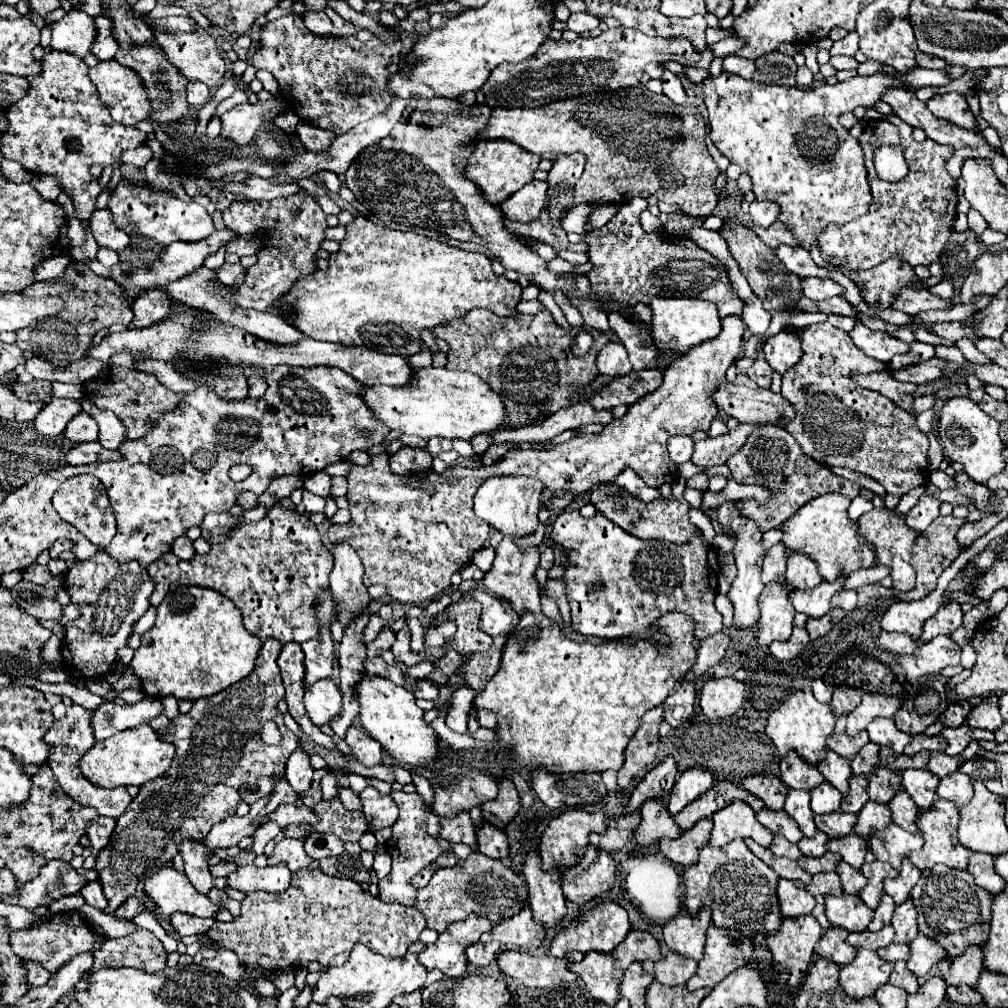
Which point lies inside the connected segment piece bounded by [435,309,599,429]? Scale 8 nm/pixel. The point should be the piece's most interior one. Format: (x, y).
(527, 359)

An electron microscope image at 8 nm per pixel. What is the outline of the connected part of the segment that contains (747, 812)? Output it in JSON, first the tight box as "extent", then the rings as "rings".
{"extent":[709,801,773,847],"rings":[[[733,801],[731,805],[727,805],[725,809],[719,809],[713,815],[713,829],[711,829],[709,843],[713,847],[723,847],[725,843],[737,837],[739,839],[751,837],[763,847],[769,847],[769,843],[773,841],[773,835],[769,833],[769,829],[765,829],[757,821],[755,811],[749,809],[749,805],[745,805],[743,801]]]}

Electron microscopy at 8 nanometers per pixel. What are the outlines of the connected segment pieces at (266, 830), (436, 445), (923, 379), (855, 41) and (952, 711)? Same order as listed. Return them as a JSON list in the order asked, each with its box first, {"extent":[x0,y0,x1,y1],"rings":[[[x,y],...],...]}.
[{"extent":[253,821,279,855],"rings":[[[267,821],[263,827],[259,827],[259,831],[255,831],[253,835],[253,851],[255,855],[261,855],[263,853],[263,847],[279,833],[279,825],[275,821]]]},{"extent":[427,439,451,457],"rings":[[[431,439],[427,443],[429,453],[433,453],[433,457],[437,457],[441,451],[449,451],[451,449],[451,441],[449,439]]]},{"extent":[905,359,945,383],"rings":[[[929,359],[929,361],[923,361],[923,363],[917,363],[917,365],[909,365],[905,367],[905,381],[909,383],[927,383],[927,381],[937,381],[939,375],[943,375],[943,369],[945,369],[945,361],[943,359]]]},{"extent":[831,31,859,55],"rings":[[[851,31],[847,37],[839,39],[831,47],[831,55],[855,55],[859,51],[859,37],[855,31]]]},{"extent":[925,701,971,735],"rings":[[[957,701],[957,703],[949,703],[947,711],[939,717],[937,723],[933,723],[929,729],[925,729],[927,735],[939,735],[943,727],[959,727],[965,723],[967,715],[971,711],[971,703],[969,701]]]}]

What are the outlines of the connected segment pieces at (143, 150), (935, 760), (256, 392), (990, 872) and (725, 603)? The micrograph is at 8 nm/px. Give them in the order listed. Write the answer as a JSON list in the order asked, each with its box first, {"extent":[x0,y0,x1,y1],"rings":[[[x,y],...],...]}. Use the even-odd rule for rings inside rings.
[{"extent":[121,145,153,167],"rings":[[[141,145],[141,147],[137,147],[137,149],[127,149],[127,153],[125,153],[125,151],[121,153],[121,161],[123,161],[123,163],[133,163],[133,165],[137,165],[137,167],[143,167],[151,157],[153,157],[153,153],[151,153],[151,149],[145,147],[145,145]]]},{"extent":[929,753,961,777],"rings":[[[931,753],[931,759],[929,759],[929,769],[937,775],[937,777],[945,777],[953,771],[957,771],[961,765],[961,757],[951,757],[947,753]]]},{"extent":[247,375,267,399],"rings":[[[251,375],[251,377],[247,379],[247,385],[249,385],[247,399],[259,399],[259,397],[265,395],[265,391],[267,391],[267,383],[265,383],[263,377],[255,377],[255,375]]]},{"extent":[967,851,1005,895],"rings":[[[973,851],[969,857],[969,867],[967,871],[975,877],[975,883],[979,887],[983,887],[985,891],[989,891],[991,895],[997,895],[1005,889],[1005,879],[999,877],[993,869],[993,855],[989,853],[977,853]]]},{"extent":[714,595,733,631],"rings":[[[717,595],[714,603],[716,609],[723,615],[723,619],[725,619],[725,627],[723,627],[723,631],[725,631],[733,623],[733,605],[729,603],[729,599],[725,595]]]}]

